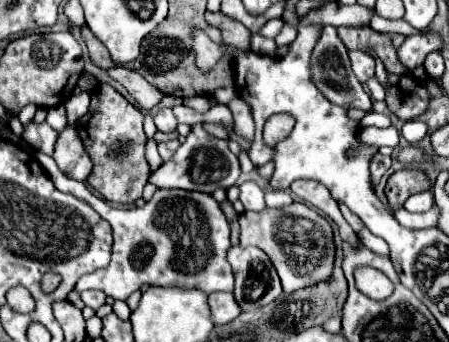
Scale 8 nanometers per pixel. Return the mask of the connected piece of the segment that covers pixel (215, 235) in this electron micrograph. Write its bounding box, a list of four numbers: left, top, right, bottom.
[35,151,233,301]

